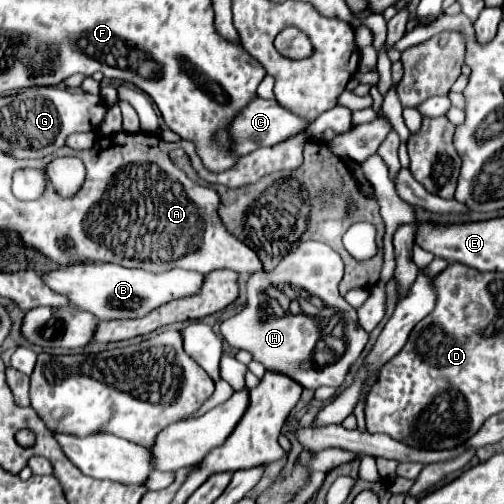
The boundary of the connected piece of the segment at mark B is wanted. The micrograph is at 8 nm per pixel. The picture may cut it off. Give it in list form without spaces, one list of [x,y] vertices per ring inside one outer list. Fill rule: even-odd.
[[[81,263],[67,269],[55,269],[41,275],[43,283],[49,285],[55,293],[61,293],[69,303],[81,311],[93,313],[99,321],[109,319],[137,319],[153,311],[165,301],[187,297],[201,289],[203,275],[189,273],[185,269],[171,269],[165,273],[149,273],[143,269],[127,269],[115,263]]]

